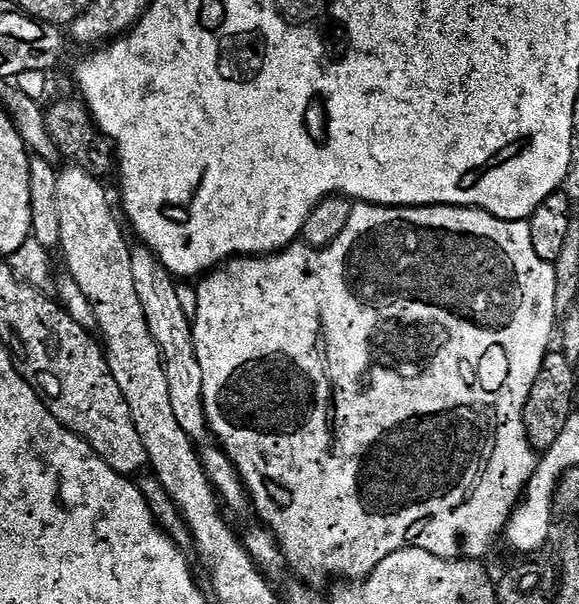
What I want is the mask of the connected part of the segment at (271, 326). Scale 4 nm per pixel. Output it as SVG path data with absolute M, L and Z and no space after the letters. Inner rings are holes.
M353 204L350 211L350 220L346 223L342 235L334 239L323 249L315 249L307 243L293 243L287 249L281 249L279 253L269 253L258 257L237 257L207 274L199 282L197 288L198 315L192 322L192 338L194 347L200 354L202 363L202 397L204 410L211 436L218 442L219 448L227 453L228 458L236 465L240 472L240 478L244 480L244 486L248 489L251 508L261 517L263 524L276 537L277 544L284 552L287 564L297 573L297 578L312 583L324 581L327 577L344 577L340 579L363 579L369 577L390 555L399 549L421 549L430 551L439 557L445 557L451 561L457 559L484 559L484 556L492 549L492 540L500 537L508 527L508 521L512 517L522 494L525 492L525 484L534 475L538 454L532 448L530 439L526 435L526 423L524 422L523 409L530 396L530 389L538 375L542 371L543 360L549 352L548 340L558 329L558 318L555 313L555 267L553 262L538 259L535 254L534 243L530 243L530 227L527 221L507 221L490 215L485 209L476 209L472 205L418 205L410 208L387 205ZM384 325L408 325L408 341L403 341L396 333L391 333Z

